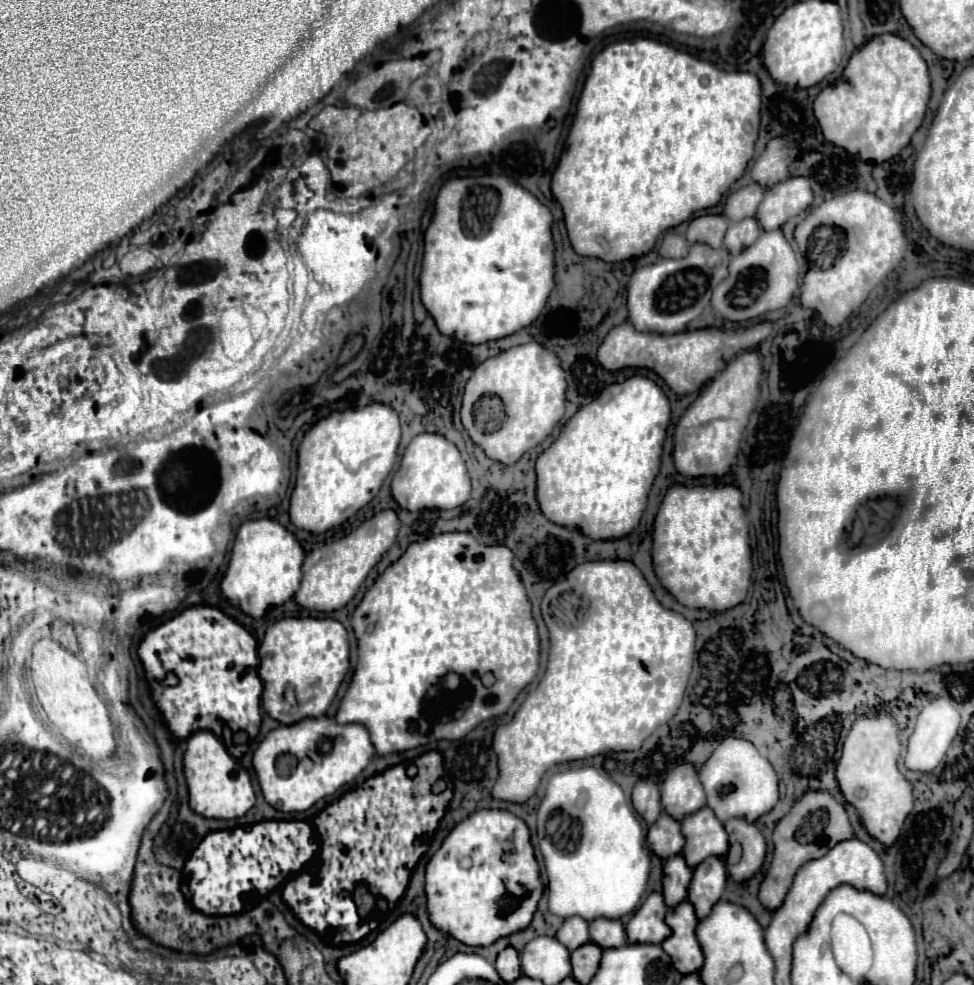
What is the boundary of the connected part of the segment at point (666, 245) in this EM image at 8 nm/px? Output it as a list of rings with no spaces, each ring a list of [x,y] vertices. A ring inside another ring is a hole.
[[[666,233],[662,245],[660,245],[660,257],[682,257],[688,251],[688,243],[684,237],[678,237],[674,233]]]

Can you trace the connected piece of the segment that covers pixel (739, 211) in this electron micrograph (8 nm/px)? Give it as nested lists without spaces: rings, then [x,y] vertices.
[[[756,183],[748,185],[748,187],[742,187],[738,191],[732,191],[726,199],[726,209],[724,209],[726,219],[736,223],[738,219],[754,217],[762,197],[764,197],[764,189]]]

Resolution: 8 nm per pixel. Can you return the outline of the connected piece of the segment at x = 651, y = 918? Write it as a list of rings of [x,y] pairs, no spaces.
[[[650,893],[642,907],[626,923],[628,943],[662,943],[670,935],[664,923],[664,899],[660,893]]]

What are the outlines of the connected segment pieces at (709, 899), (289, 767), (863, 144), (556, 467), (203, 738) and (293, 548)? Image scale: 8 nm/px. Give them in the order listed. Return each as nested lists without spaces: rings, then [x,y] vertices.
[[[708,857],[702,861],[692,875],[690,887],[688,887],[688,899],[694,903],[694,911],[698,919],[704,919],[714,903],[722,897],[726,887],[726,867],[720,857]]]
[[[320,717],[320,719],[302,719],[294,725],[282,725],[272,729],[254,751],[252,765],[266,803],[276,811],[300,813],[310,809],[322,797],[338,791],[344,783],[350,783],[356,775],[362,773],[362,769],[368,765],[372,757],[374,747],[368,737],[368,731],[362,725],[338,725],[328,717]]]
[[[878,35],[850,57],[842,77],[814,99],[814,115],[824,137],[868,163],[896,157],[922,125],[930,99],[930,75],[918,49],[896,35]]]
[[[634,375],[624,383],[606,387],[594,403],[588,403],[574,413],[574,417],[564,425],[560,437],[536,459],[536,495],[542,515],[560,527],[578,527],[584,535],[590,535],[590,539],[610,541],[630,535],[640,523],[650,487],[658,475],[668,423],[668,397],[652,379]]]
[[[196,731],[190,735],[182,761],[188,785],[188,805],[196,815],[208,819],[236,819],[254,805],[256,797],[248,773],[226,751],[222,741],[212,731]]]
[[[246,521],[236,533],[230,563],[226,575],[220,581],[220,593],[228,603],[240,607],[246,615],[260,619],[270,609],[280,607],[282,603],[294,597],[302,579],[302,561],[304,551],[298,539],[278,521]]]

